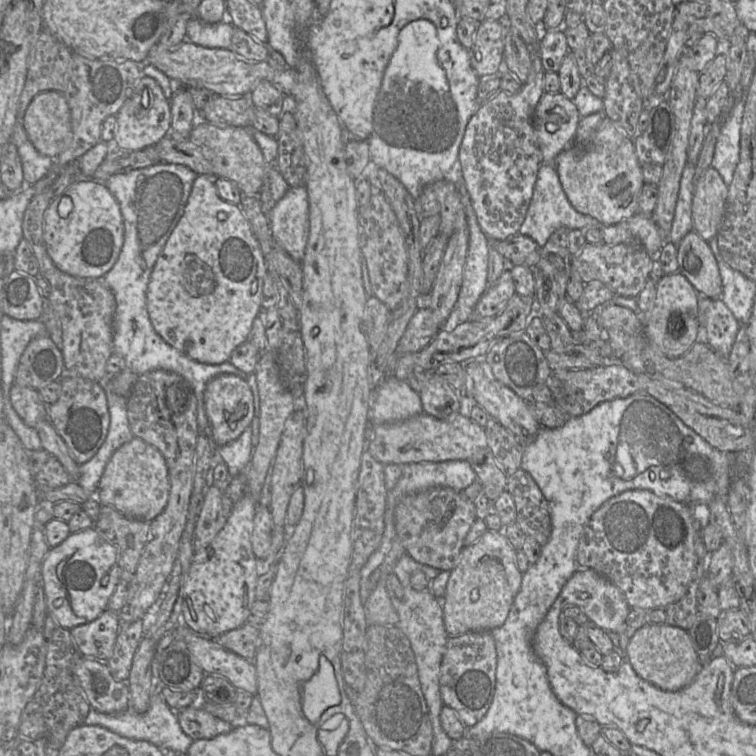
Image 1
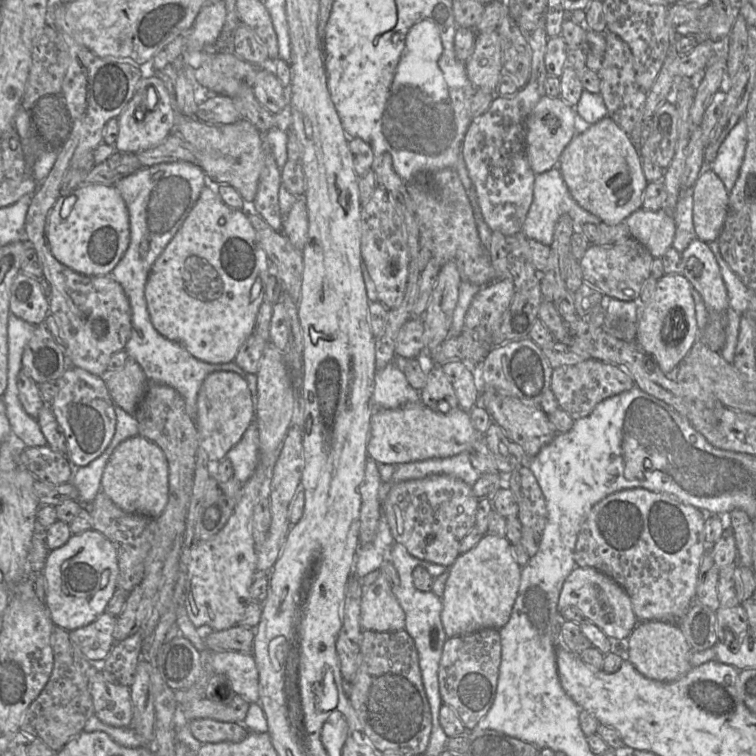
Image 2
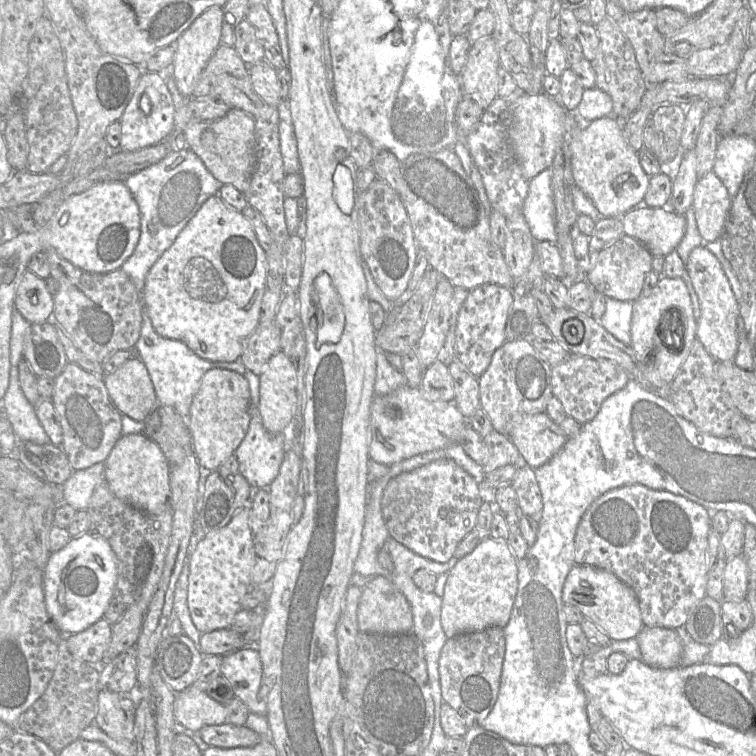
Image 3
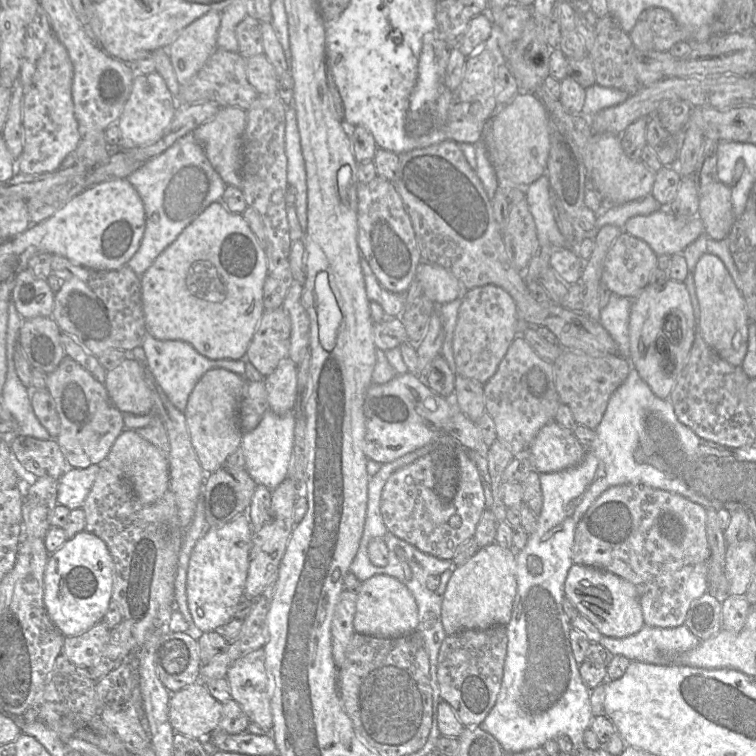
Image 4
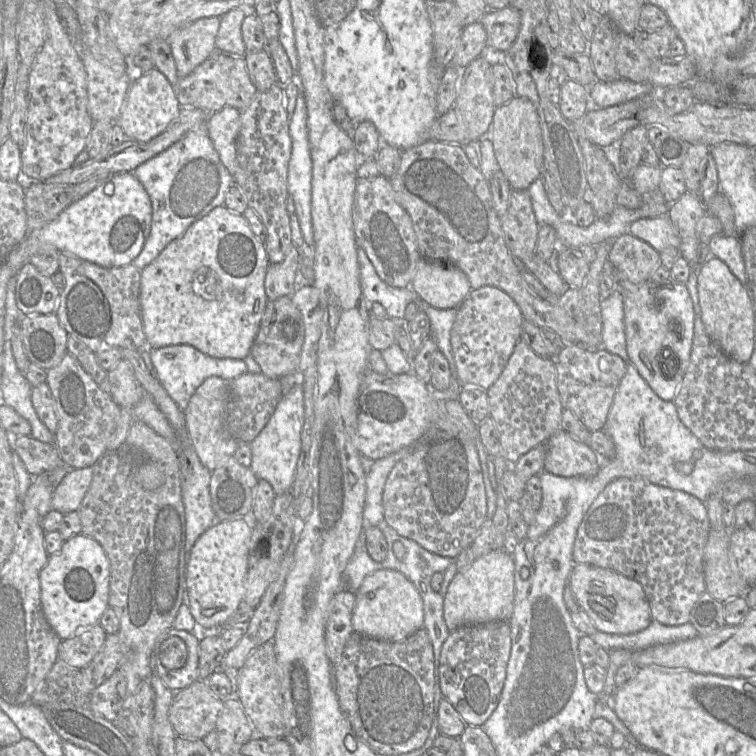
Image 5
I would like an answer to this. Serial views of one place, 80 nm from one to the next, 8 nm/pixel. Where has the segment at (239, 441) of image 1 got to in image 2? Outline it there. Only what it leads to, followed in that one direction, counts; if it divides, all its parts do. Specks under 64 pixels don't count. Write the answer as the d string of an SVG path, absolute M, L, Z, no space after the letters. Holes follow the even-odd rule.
M251 422L240 441L226 454L232 463L234 475L245 483L254 473L259 458L259 431L256 422Z

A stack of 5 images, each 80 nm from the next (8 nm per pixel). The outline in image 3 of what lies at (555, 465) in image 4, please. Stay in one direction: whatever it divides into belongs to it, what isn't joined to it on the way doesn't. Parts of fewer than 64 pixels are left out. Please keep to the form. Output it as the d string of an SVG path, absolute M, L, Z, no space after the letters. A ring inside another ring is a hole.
M546 413L522 415L509 438L526 463L538 468L562 449L568 437Z

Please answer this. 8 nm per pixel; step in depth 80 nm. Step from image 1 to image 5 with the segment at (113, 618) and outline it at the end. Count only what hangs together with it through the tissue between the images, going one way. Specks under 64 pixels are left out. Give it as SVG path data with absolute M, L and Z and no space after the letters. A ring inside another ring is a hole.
M99 623L85 628L74 637L61 641L58 658L72 668L84 669L99 652L106 637Z

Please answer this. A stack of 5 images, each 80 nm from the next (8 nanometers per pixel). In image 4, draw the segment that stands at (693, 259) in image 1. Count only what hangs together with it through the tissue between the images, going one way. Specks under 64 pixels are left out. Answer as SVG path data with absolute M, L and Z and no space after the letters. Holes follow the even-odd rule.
M704 253L692 274L700 309L697 330L706 344L723 360L733 366L741 366L747 353L749 325L746 304L741 292L716 255Z

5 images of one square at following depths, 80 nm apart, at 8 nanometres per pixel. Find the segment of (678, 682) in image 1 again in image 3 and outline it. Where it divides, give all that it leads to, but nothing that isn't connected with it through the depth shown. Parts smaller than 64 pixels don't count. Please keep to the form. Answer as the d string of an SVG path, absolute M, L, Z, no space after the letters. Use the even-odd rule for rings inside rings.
M644 625L636 637L641 660L648 666L660 669L681 666L683 645L678 630Z

